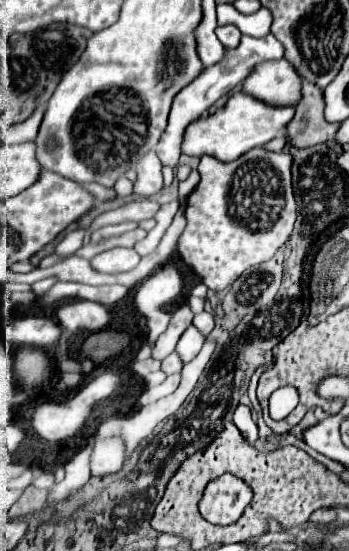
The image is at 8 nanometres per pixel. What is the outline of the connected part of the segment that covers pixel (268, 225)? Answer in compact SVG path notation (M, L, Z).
M262 146L234 162L200 158L202 180L186 200L188 224L178 240L178 252L210 290L224 290L250 266L270 260L292 234L298 212L292 192L292 164L292 154L270 152Z

